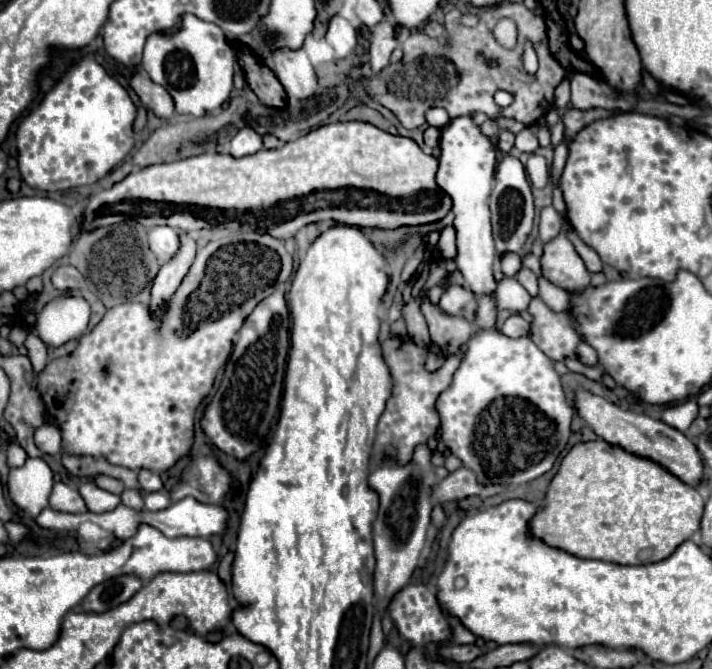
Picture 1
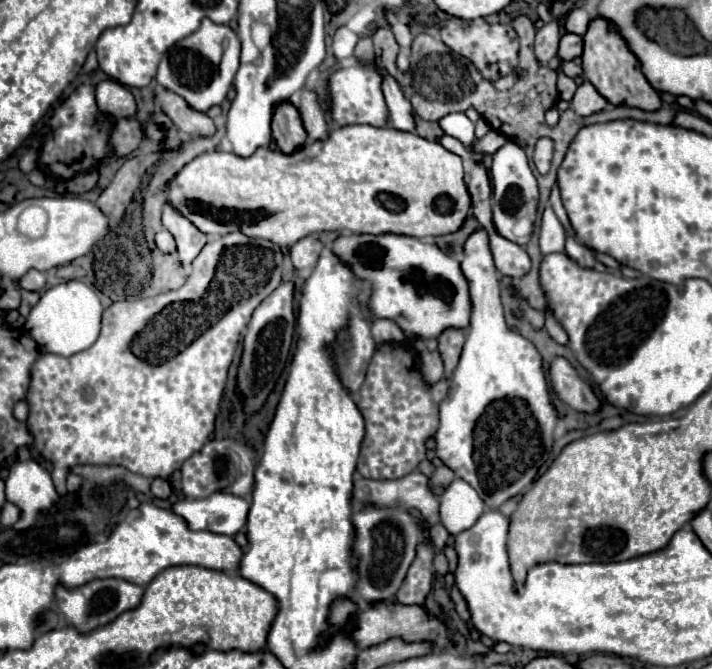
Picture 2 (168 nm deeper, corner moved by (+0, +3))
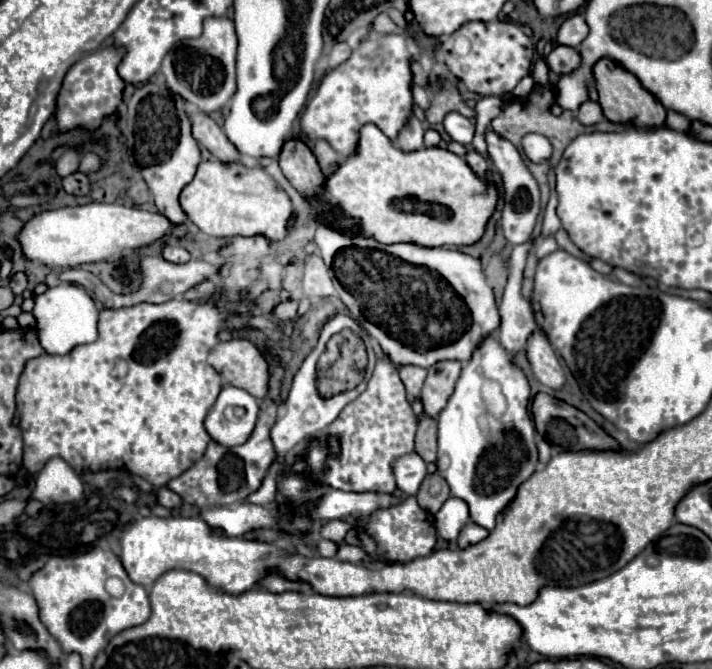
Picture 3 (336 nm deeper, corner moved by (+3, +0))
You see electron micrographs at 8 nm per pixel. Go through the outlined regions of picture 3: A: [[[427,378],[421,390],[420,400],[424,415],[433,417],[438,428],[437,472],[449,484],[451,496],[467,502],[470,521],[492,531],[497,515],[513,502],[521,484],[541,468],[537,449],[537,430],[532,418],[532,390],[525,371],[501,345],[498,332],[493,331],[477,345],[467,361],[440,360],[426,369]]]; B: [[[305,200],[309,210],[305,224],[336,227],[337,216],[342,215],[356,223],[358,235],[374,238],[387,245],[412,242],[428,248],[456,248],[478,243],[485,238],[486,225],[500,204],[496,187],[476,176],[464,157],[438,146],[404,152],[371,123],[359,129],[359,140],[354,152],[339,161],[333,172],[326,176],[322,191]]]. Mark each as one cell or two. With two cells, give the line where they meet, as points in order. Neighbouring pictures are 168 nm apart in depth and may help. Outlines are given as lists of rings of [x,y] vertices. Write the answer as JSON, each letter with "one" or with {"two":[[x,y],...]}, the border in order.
{"A":{"two":[[462,361],[452,392],[436,418]]},"B":"one"}

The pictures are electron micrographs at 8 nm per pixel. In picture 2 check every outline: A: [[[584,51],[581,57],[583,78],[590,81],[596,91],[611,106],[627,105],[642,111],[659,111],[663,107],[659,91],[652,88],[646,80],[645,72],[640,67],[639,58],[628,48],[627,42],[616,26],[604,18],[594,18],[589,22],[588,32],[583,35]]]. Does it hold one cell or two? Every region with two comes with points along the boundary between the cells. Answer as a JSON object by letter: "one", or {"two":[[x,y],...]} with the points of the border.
{"A":"one"}

